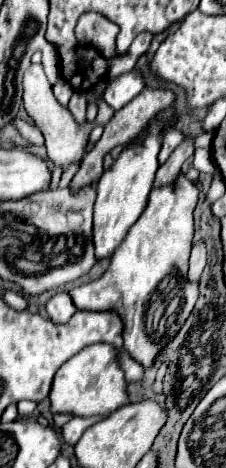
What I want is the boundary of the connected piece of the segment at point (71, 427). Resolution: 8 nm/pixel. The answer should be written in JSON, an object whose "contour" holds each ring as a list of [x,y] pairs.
{"contour":[[[94,415],[94,417],[74,417],[72,421],[68,421],[68,423],[62,427],[62,437],[64,437],[64,441],[70,443],[70,445],[76,445],[78,439],[82,437],[82,433],[84,433],[90,425],[98,423],[100,419],[102,419],[102,415]]]}

